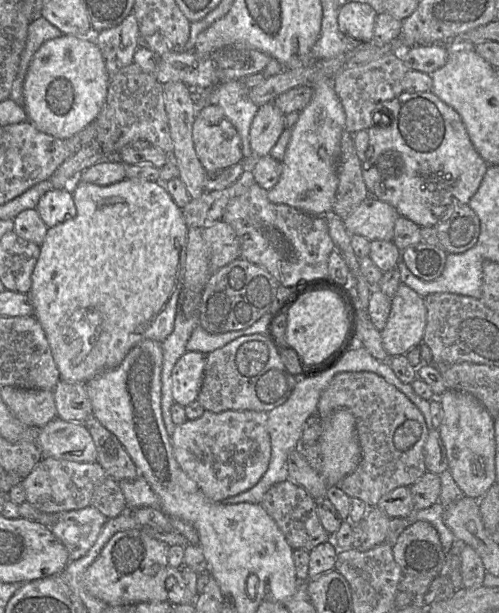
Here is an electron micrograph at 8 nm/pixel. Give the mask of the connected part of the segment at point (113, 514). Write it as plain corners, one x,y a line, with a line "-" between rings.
108,477
98,485
91,498
91,506
107,519
113,519
127,511
127,504
119,482

